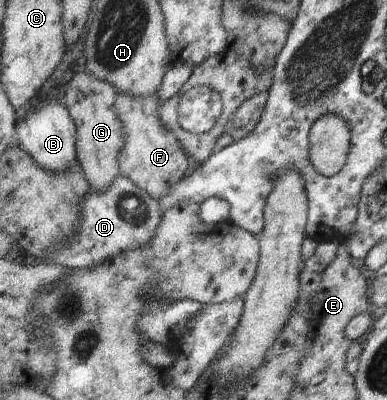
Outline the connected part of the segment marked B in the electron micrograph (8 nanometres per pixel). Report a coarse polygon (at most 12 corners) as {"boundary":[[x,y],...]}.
{"boundary":[[63,101],[21,110],[19,145],[52,173],[77,159],[76,124]]}

